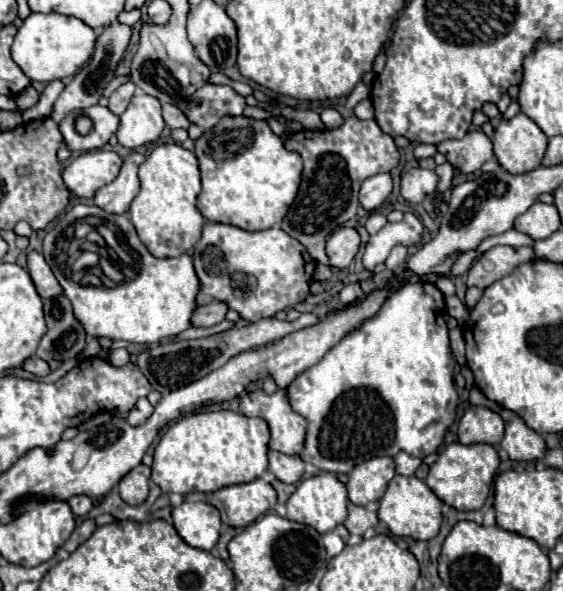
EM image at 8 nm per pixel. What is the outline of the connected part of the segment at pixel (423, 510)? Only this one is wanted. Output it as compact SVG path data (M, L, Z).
M395 475L383 499L379 501L377 515L379 515L379 521L383 521L393 535L429 541L437 535L441 527L441 505L443 503L437 499L437 495L421 479Z

